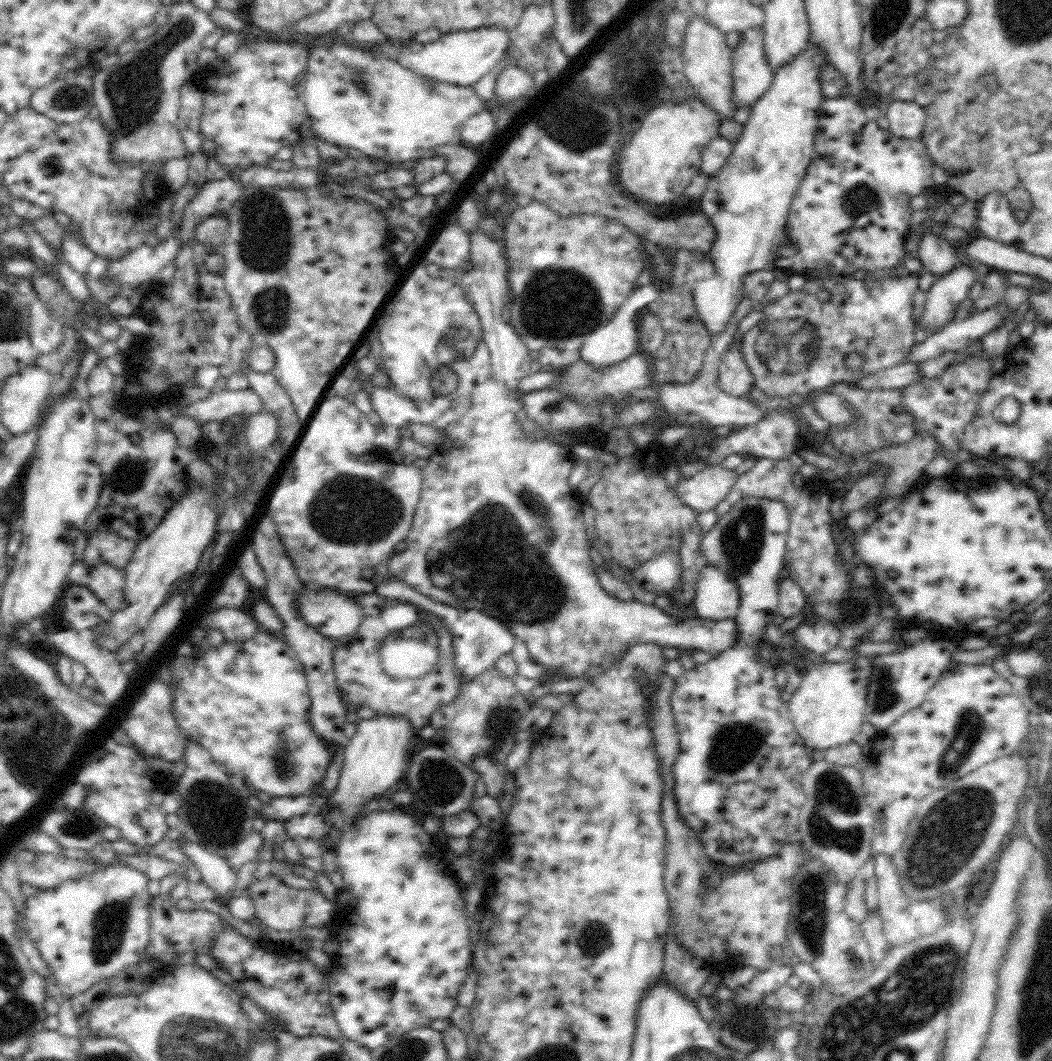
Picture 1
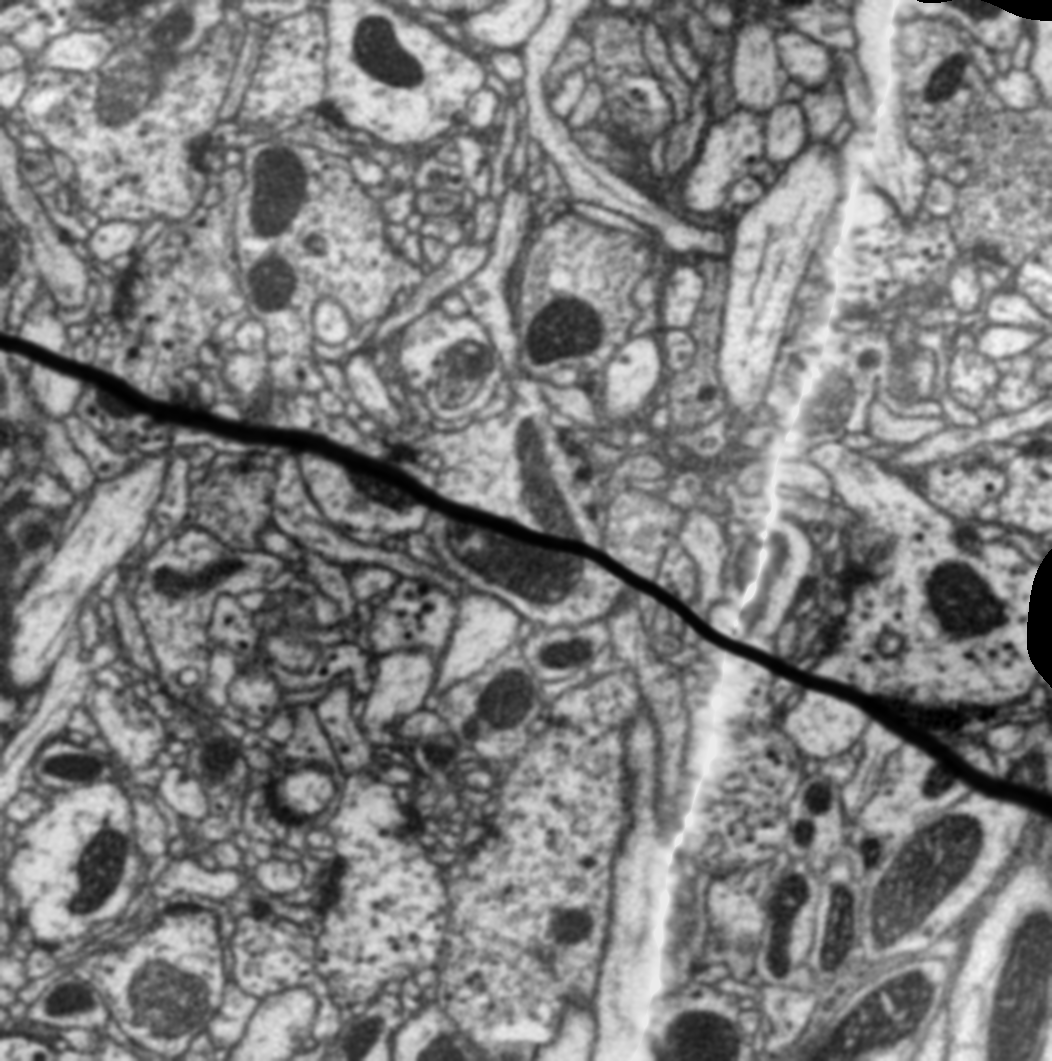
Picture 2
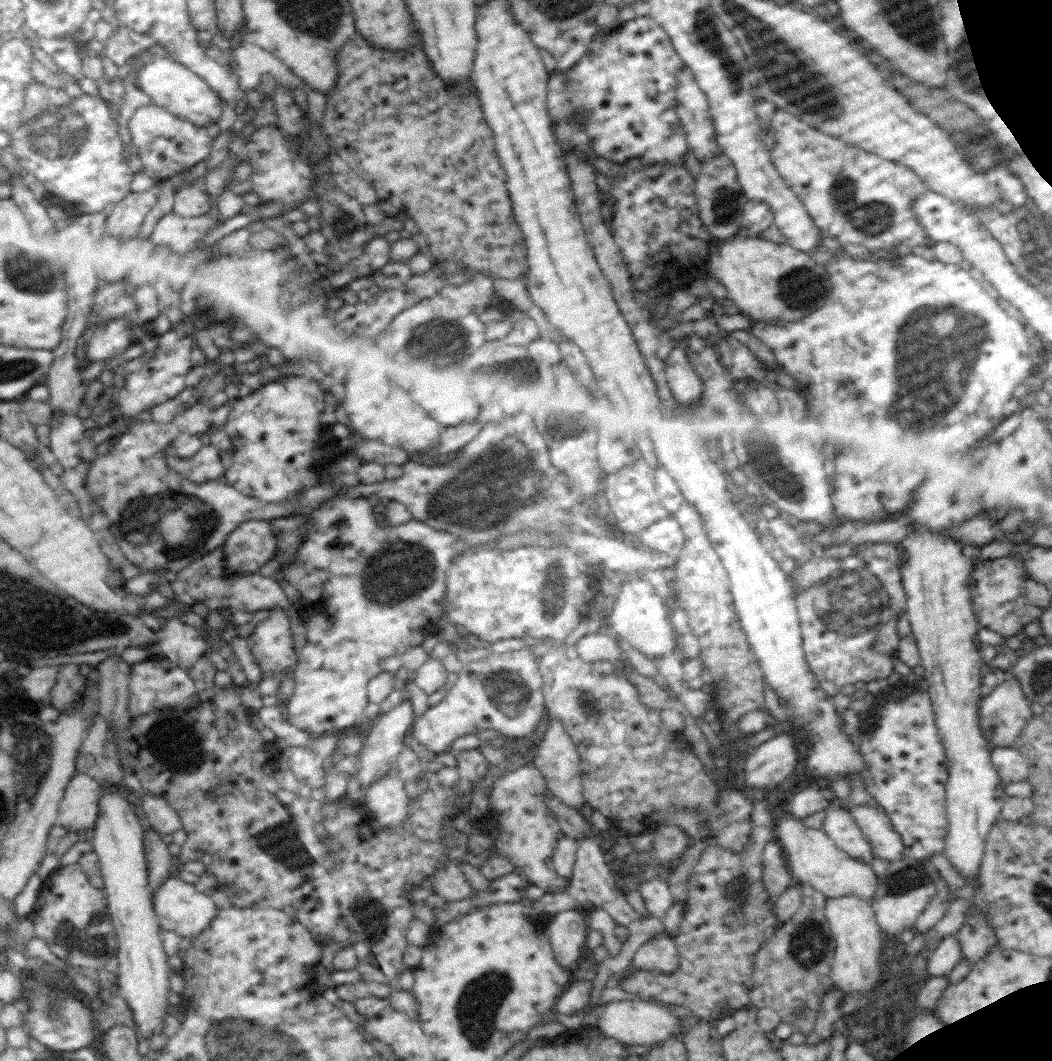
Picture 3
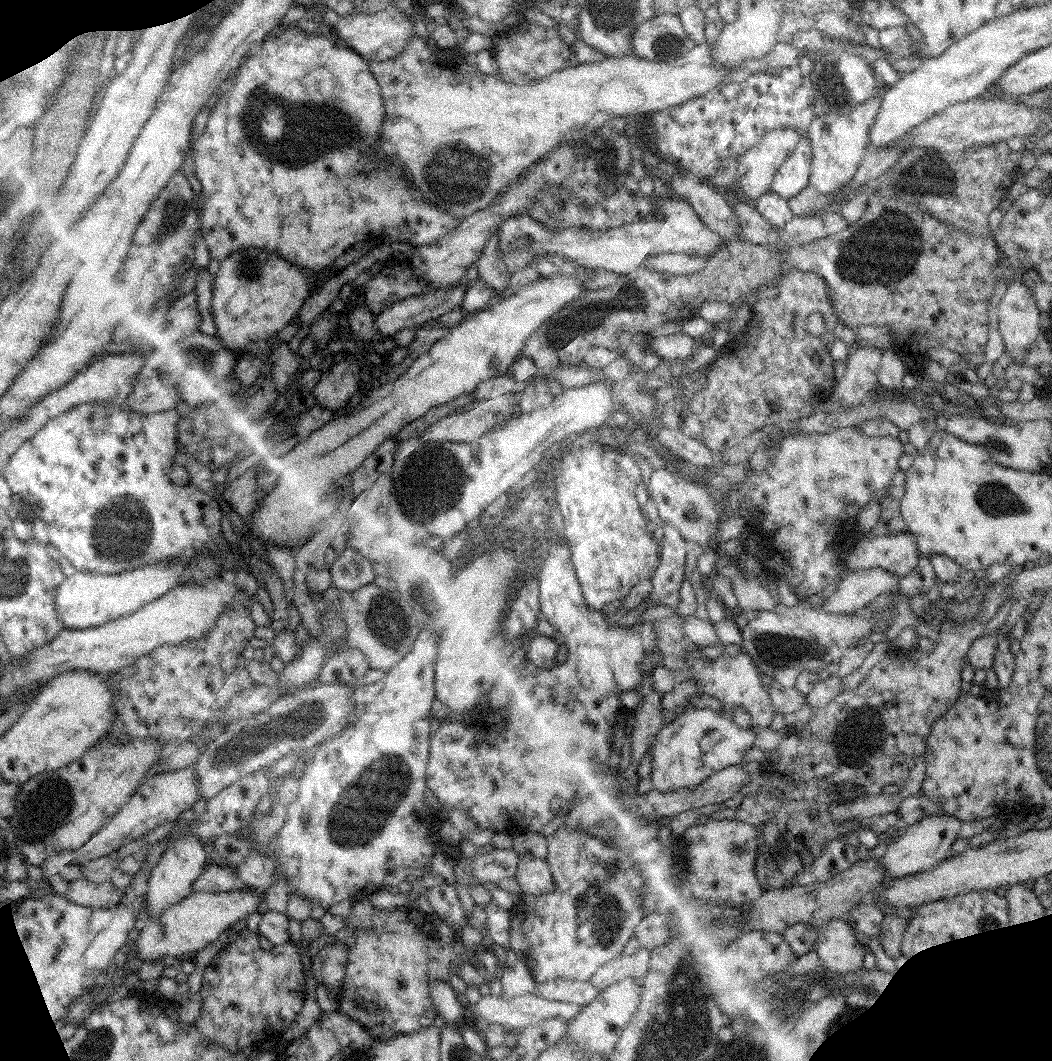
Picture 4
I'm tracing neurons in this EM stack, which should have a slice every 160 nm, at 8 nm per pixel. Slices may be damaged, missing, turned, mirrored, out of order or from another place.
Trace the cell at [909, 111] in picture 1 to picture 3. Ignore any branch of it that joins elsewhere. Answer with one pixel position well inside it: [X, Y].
[1010, 765]

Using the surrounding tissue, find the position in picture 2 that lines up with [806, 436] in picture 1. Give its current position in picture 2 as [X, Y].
[825, 491]

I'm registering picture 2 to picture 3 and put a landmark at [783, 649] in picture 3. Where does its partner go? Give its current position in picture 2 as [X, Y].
[747, 349]

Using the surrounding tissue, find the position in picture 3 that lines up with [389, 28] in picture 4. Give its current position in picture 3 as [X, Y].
[1020, 459]

